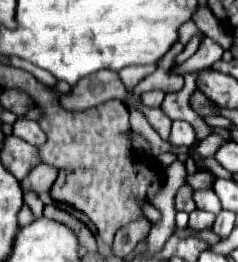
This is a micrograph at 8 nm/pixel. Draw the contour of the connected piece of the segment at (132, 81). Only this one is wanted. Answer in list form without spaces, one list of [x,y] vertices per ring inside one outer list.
[[[137,65],[137,67],[125,67],[119,71],[119,77],[123,81],[123,85],[129,89],[129,93],[133,93],[135,85],[145,79],[149,73],[153,73],[157,69],[157,65]]]

